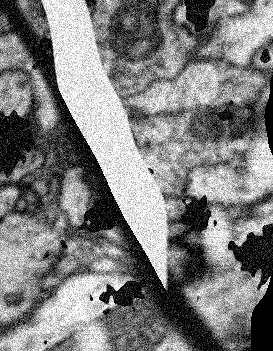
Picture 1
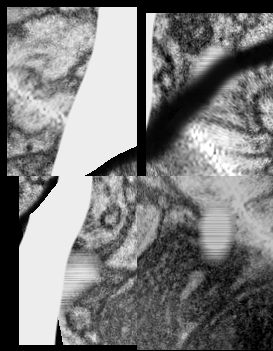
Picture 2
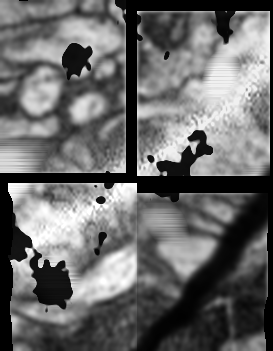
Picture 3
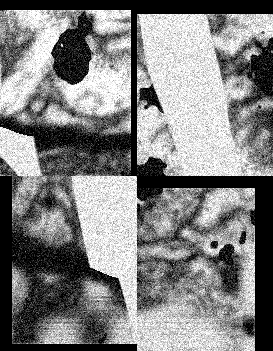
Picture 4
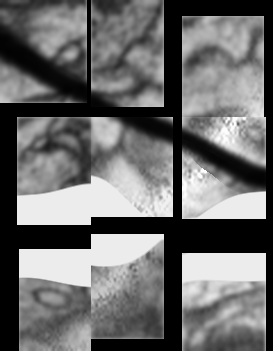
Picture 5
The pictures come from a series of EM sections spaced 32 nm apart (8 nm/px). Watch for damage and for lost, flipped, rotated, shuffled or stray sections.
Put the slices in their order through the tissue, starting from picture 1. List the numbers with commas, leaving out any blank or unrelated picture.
1, 2, 3, 5, 4

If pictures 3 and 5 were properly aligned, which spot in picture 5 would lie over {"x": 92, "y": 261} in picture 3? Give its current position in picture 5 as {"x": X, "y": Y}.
{"x": 78, "y": 308}

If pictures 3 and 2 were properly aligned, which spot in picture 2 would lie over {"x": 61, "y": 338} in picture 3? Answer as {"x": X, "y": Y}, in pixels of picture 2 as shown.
{"x": 117, "y": 300}

